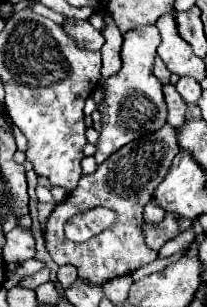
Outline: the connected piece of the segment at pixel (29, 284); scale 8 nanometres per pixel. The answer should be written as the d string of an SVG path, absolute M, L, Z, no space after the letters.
M45 266L45 268L41 268L39 272L35 272L35 274L27 276L27 278L21 282L21 286L23 286L23 288L31 288L31 290L35 290L37 286L41 286L41 284L49 282L49 272L51 272L51 270Z

